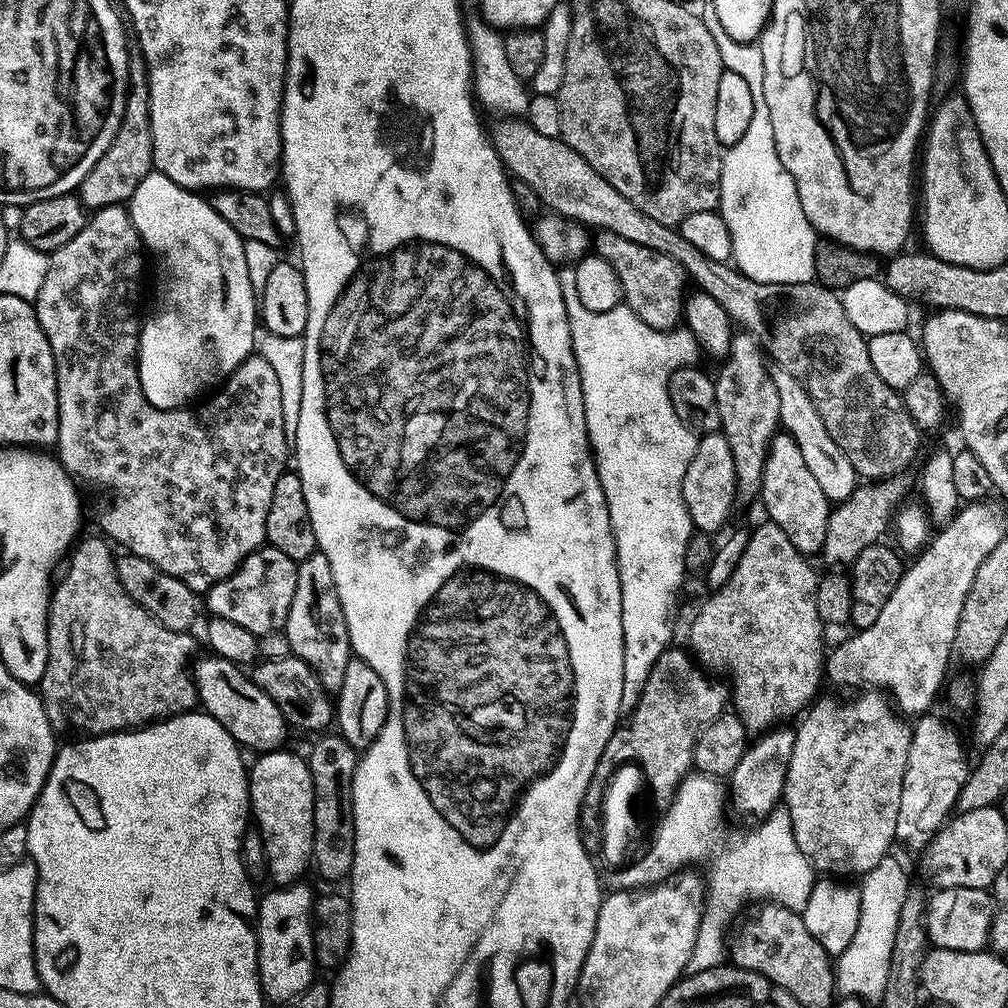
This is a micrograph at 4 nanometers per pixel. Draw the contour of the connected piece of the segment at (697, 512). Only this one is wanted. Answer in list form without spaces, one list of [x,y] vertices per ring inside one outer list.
[[[723,431],[706,432],[697,439],[694,458],[686,466],[686,478],[682,478],[682,498],[697,532],[716,534],[728,520],[736,504],[736,463],[730,454],[730,442],[726,442]]]

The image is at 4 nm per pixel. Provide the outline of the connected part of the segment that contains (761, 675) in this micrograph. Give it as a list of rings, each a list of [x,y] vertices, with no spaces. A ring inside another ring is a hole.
[[[763,523],[758,525],[756,529],[754,527],[751,529],[748,545],[738,562],[738,566],[734,566],[734,574],[730,574],[727,582],[711,593],[712,597],[697,610],[696,617],[692,620],[693,649],[691,648],[691,651],[694,653],[695,659],[705,669],[711,670],[713,673],[732,672],[732,680],[730,679],[730,704],[734,709],[735,715],[742,718],[742,722],[750,734],[763,734],[788,722],[791,716],[797,715],[796,717],[799,717],[817,699],[818,693],[816,691],[819,690],[820,680],[822,684],[822,677],[826,672],[826,647],[824,648],[826,625],[818,614],[818,602],[816,601],[818,575],[816,576],[815,570],[808,565],[811,564],[809,557],[802,555],[798,550],[794,550],[794,542],[790,542],[790,538],[784,531],[778,530],[778,526],[774,523]]]

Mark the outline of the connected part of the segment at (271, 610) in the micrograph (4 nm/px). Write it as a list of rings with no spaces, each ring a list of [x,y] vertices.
[[[261,546],[249,554],[234,574],[208,589],[206,599],[211,615],[217,620],[229,620],[234,626],[242,626],[261,637],[283,629],[290,614],[290,602],[294,602],[297,561],[286,558],[282,550]]]

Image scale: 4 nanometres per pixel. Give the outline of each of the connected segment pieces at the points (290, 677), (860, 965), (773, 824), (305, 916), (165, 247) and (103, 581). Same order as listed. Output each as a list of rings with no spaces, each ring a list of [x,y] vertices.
[[[288,655],[277,660],[261,659],[251,669],[250,675],[263,692],[270,694],[270,702],[274,702],[278,710],[282,710],[285,720],[293,729],[305,728],[308,732],[320,734],[327,729],[324,727],[328,723],[333,723],[333,697],[322,686],[322,682],[318,682],[318,674],[314,674],[314,670],[310,670],[310,666],[306,666],[306,662],[298,657]]]
[[[885,858],[874,871],[867,873],[859,885],[861,896],[860,925],[853,941],[838,957],[838,992],[841,997],[857,996],[865,1002],[879,1001],[886,990],[886,974],[890,974],[890,954],[894,950],[894,934],[898,930],[898,914],[910,887],[904,868],[893,858]]]
[[[778,806],[757,824],[760,825],[750,829],[737,842],[736,848],[726,849],[712,864],[712,873],[706,879],[706,903],[700,914],[698,938],[687,966],[689,973],[710,970],[725,963],[726,937],[730,925],[737,919],[740,900],[775,902],[791,912],[801,913],[810,898],[814,869],[806,854],[798,850],[798,842],[794,842],[794,826],[787,808]]]
[[[304,882],[277,887],[258,904],[256,961],[260,967],[260,986],[276,1006],[302,994],[317,979],[316,938],[314,935],[314,895]]]
[[[153,170],[142,178],[142,182],[138,182],[138,190],[134,190],[126,205],[134,230],[138,230],[145,249],[156,255],[156,264],[164,275],[160,280],[156,309],[152,317],[149,320],[147,317],[140,325],[138,367],[142,394],[146,394],[146,402],[155,408],[191,405],[197,398],[215,389],[221,381],[227,380],[242,359],[240,344],[236,341],[236,264],[238,268],[242,260],[242,241],[240,235],[216,216],[211,203],[200,196],[203,195],[178,186],[166,178],[166,174]]]
[[[85,535],[83,538],[77,539],[55,581],[52,589],[52,601],[48,607],[48,661],[46,662],[46,674],[40,679],[38,685],[38,695],[44,701],[48,720],[57,733],[80,732],[76,734],[103,736],[106,732],[135,730],[158,720],[166,720],[170,716],[180,716],[183,712],[193,711],[198,704],[196,682],[192,679],[190,671],[190,665],[197,655],[197,653],[195,654],[196,640],[192,637],[193,633],[191,631],[166,630],[166,626],[162,626],[162,622],[158,622],[149,612],[142,610],[142,606],[138,606],[138,602],[134,602],[134,598],[130,598],[130,594],[126,594],[126,590],[122,590],[122,582],[118,582],[116,556],[114,552],[111,552],[113,549],[110,547],[109,541],[103,535],[95,535],[88,537]]]

